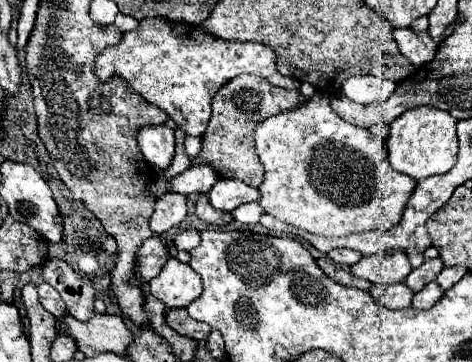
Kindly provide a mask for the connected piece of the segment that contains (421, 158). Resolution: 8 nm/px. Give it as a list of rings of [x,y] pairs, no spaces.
[[[416,107],[412,111],[406,111],[392,123],[392,131],[388,137],[388,153],[390,165],[416,181],[428,175],[442,175],[456,165],[456,119],[450,113],[432,107]]]

